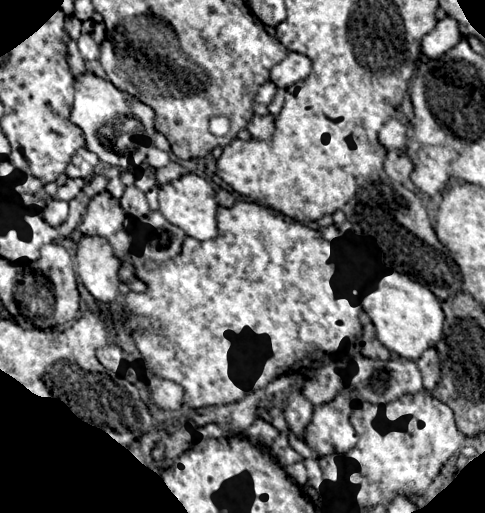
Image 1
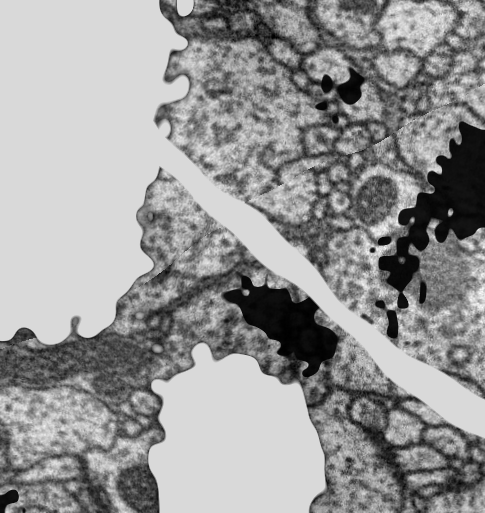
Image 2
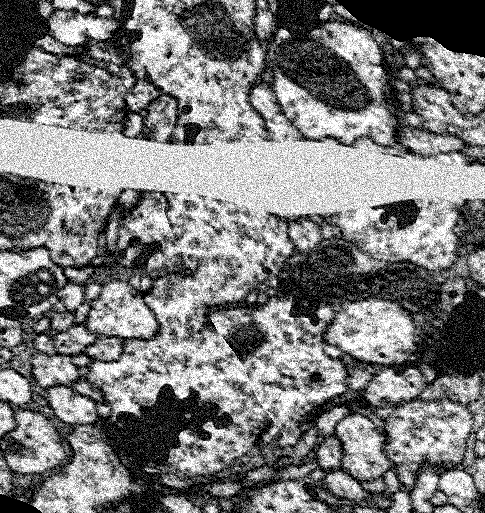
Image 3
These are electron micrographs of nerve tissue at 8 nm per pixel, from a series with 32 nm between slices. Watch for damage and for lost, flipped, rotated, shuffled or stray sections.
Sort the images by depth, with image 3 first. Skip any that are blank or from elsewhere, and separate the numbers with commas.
3, 2, 1

